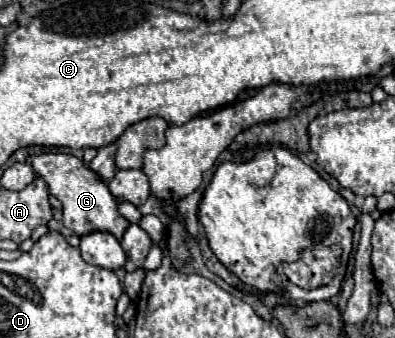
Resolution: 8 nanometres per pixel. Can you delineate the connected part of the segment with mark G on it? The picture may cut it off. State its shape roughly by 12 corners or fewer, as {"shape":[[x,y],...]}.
{"shape":[[47,152],[29,164],[45,178],[77,236],[123,238],[129,222],[83,160]]}

